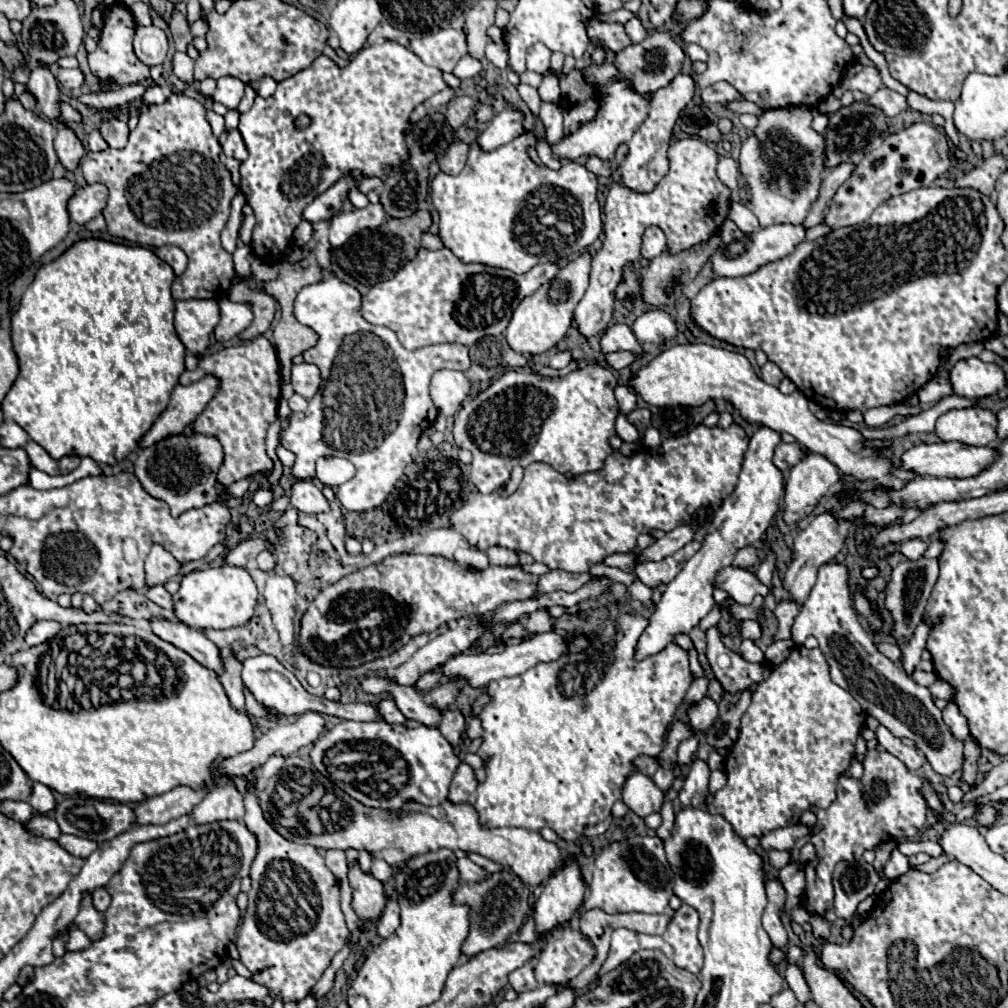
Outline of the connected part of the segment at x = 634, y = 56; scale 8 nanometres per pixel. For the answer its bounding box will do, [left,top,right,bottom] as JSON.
[614,31,684,95]

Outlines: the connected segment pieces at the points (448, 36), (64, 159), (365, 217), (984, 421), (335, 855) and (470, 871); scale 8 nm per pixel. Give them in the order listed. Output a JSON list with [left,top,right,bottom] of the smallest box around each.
[[410,29,468,73],[54,123,84,171],[330,203,386,245],[934,409,996,445],[326,849,348,885],[458,857,490,881]]

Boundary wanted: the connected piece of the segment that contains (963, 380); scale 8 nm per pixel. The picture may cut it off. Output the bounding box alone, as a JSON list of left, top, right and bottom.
[948,357,1006,399]

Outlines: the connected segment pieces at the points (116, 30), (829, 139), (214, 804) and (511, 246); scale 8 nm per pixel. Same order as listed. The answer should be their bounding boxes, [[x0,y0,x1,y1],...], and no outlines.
[[88,3,148,85],[824,101,888,169],[192,785,244,823],[430,131,602,273]]

